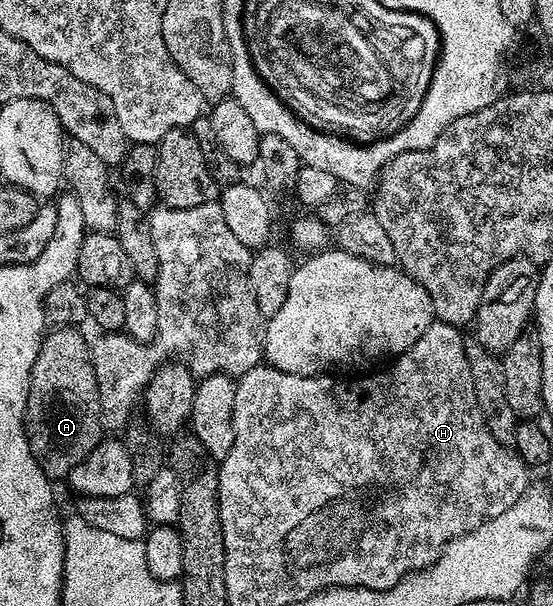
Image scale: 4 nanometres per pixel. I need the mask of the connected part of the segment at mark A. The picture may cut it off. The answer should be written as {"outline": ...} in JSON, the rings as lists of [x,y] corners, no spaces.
{"outline":[[[79,327],[48,330],[43,336],[29,381],[23,428],[27,431],[35,460],[52,481],[66,480],[77,465],[84,463],[105,435],[101,425],[97,377],[91,360],[91,343],[81,332]]]}

